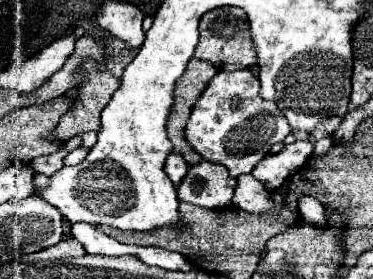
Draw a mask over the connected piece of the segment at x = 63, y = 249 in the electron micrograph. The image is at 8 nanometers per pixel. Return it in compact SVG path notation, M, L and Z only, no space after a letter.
M70 239L70 241L62 241L54 247L46 247L46 251L36 251L34 255L24 255L22 259L26 261L48 261L48 259L64 259L64 257L78 257L78 255L84 255L84 247L76 241L76 239Z

